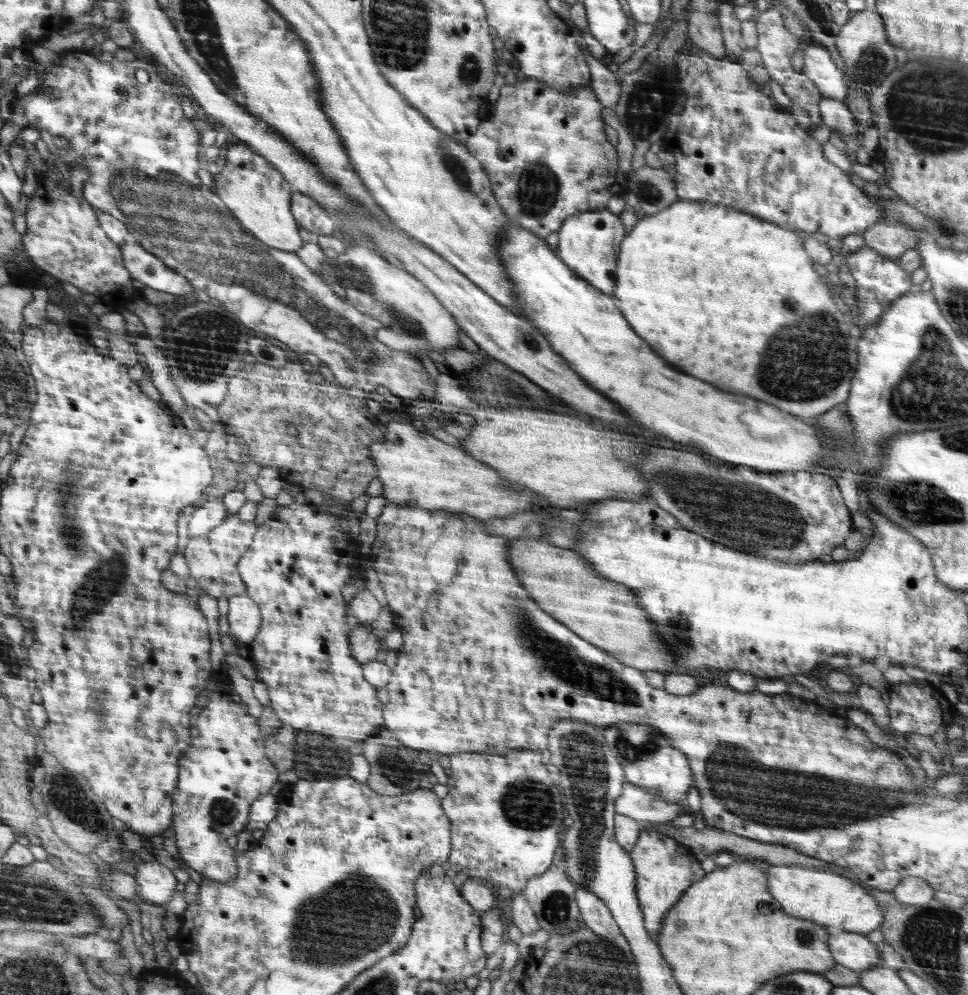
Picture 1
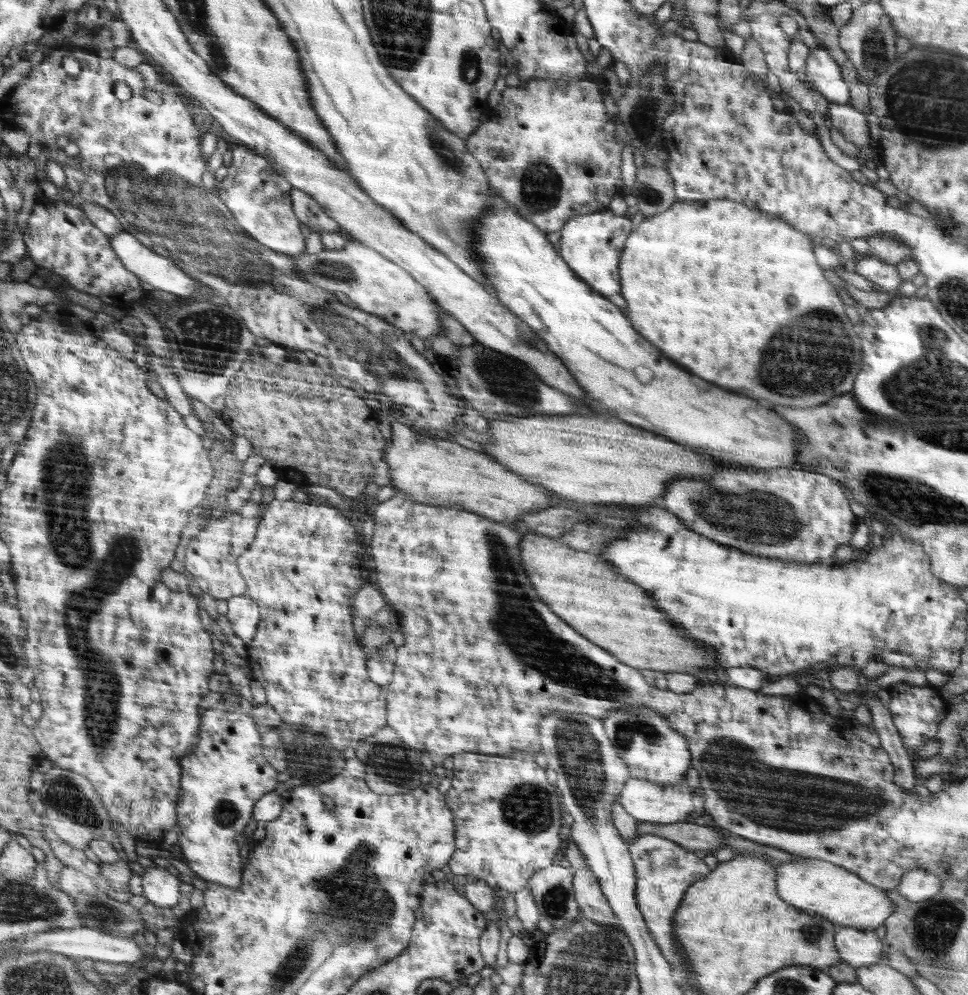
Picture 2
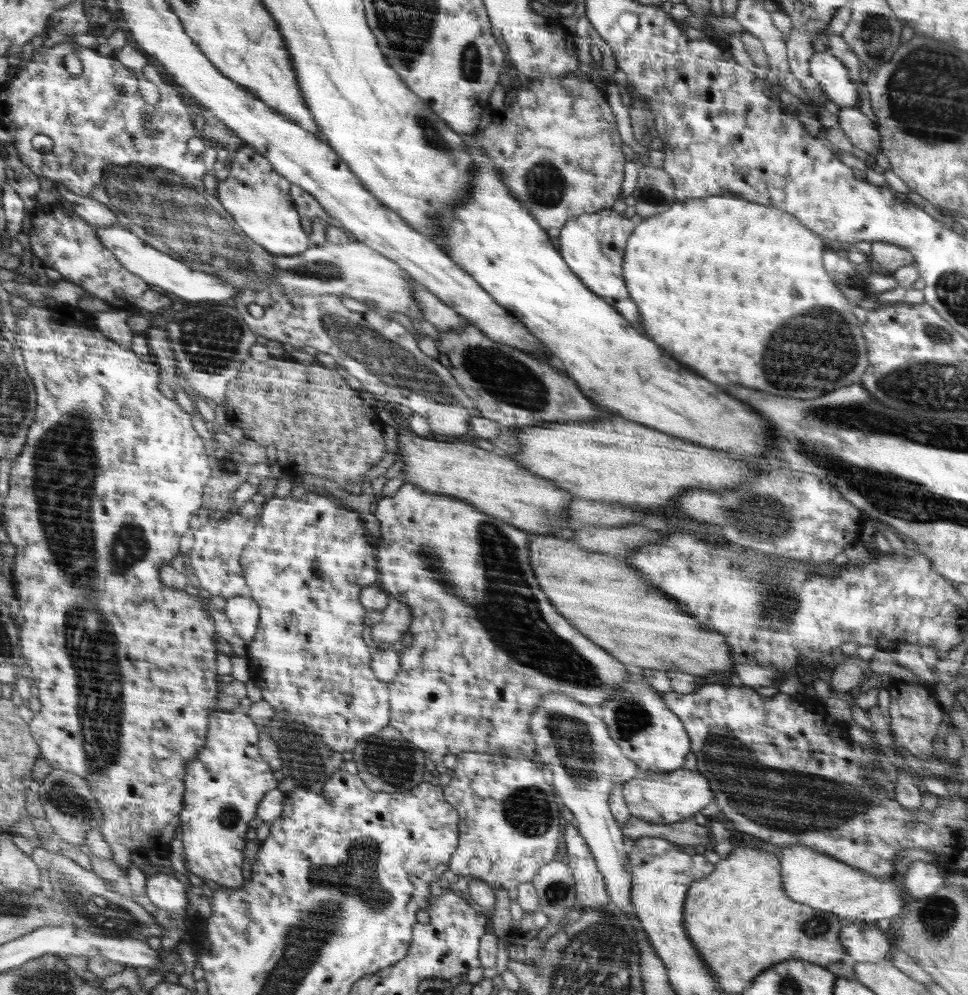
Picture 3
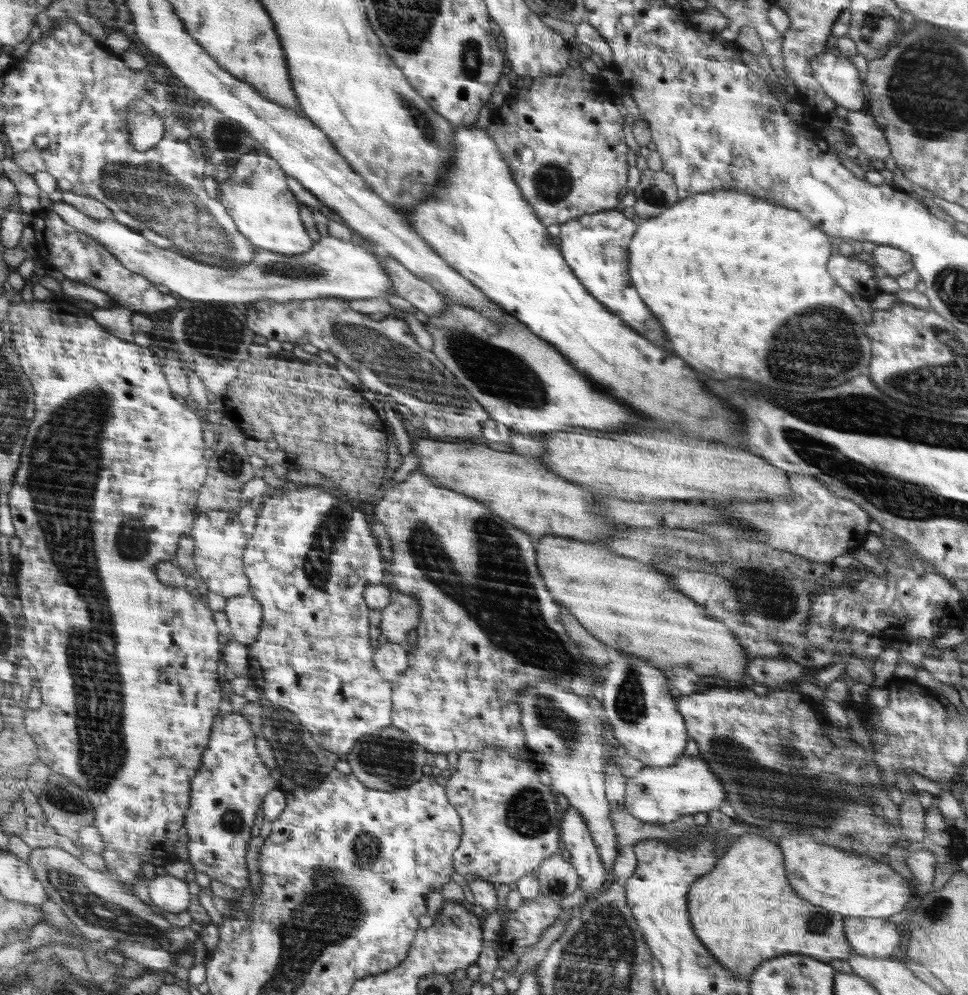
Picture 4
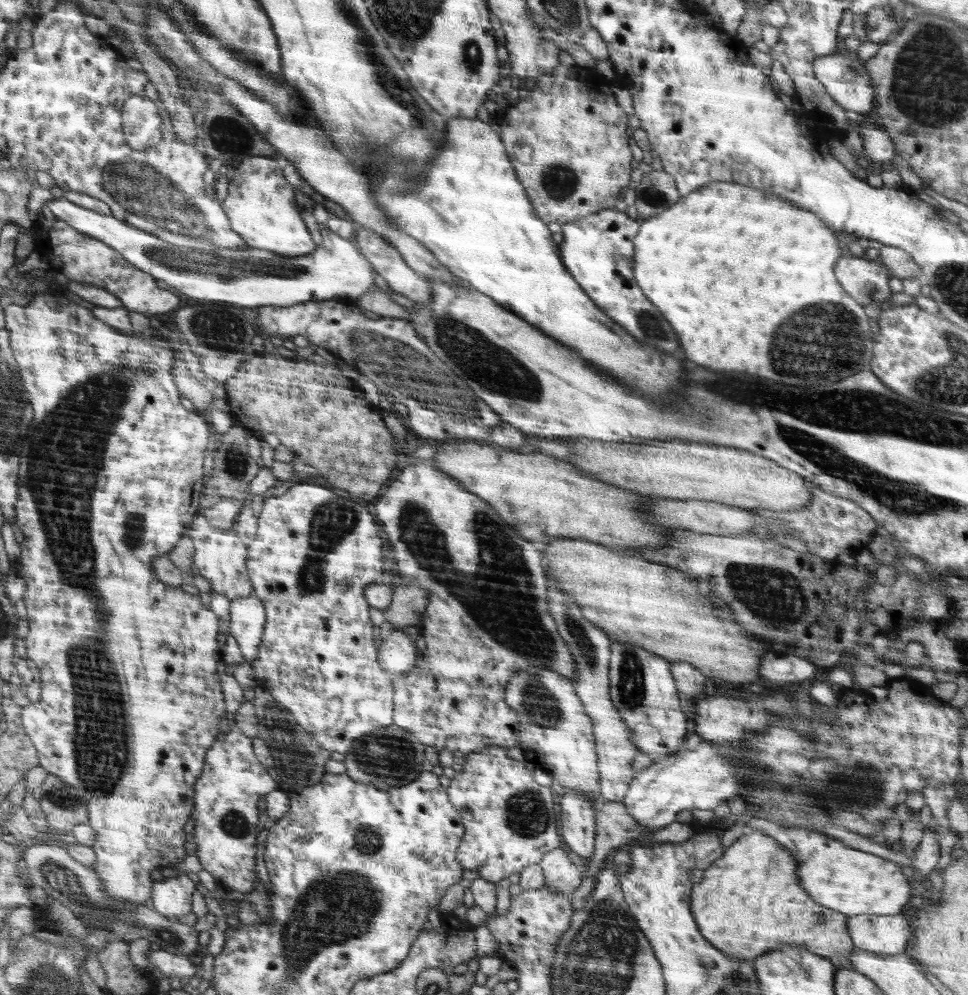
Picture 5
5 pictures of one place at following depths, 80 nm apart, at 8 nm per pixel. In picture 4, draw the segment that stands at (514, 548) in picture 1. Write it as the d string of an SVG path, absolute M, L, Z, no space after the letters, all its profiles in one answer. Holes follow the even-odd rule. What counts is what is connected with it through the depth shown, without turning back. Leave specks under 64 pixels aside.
M560 535L542 537L540 540L536 540L536 551L537 568L540 570L542 580L544 580L546 588L548 588L549 592L553 595L556 604L566 606L567 610L574 612L574 618L576 618L594 638L601 640L608 646L612 653L618 652L624 653L624 655L630 655L630 657L640 657L642 661L646 661L648 665L654 665L654 667L658 668L666 669L670 667L686 666L686 668L690 668L690 671L700 676L715 675L729 681L746 682L746 662L748 662L748 660L746 660L746 656L744 656L740 644L734 640L734 636L730 636L730 630L728 630L724 624L720 624L720 622L712 620L710 616L706 616L704 608L696 606L690 598L682 596L682 594L676 592L676 590L672 590L673 584L671 584L671 580L667 578L667 574L659 570L656 566L650 563L642 564L641 561L634 558L628 558L627 556L620 556L615 552L609 551L605 546L597 542L581 541Z

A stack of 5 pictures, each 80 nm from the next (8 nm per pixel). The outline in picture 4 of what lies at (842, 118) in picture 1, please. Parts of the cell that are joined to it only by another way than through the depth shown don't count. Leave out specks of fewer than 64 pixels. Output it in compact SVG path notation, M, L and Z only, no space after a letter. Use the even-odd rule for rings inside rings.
M849 110L846 120L853 144L865 152L870 159L884 159L891 155L885 134L880 130L871 114L862 110Z

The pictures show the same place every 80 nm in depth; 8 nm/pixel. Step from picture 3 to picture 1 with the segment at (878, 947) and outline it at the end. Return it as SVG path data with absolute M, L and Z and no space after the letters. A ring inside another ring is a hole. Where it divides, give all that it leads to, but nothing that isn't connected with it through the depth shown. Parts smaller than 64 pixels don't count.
M833 932L830 934L827 943L835 962L843 967L860 972L860 970L880 964L877 945L861 933Z

